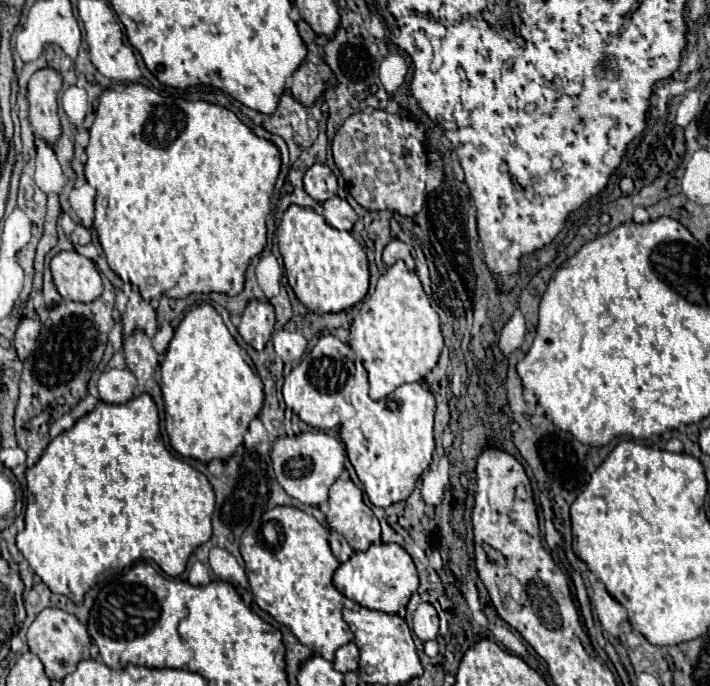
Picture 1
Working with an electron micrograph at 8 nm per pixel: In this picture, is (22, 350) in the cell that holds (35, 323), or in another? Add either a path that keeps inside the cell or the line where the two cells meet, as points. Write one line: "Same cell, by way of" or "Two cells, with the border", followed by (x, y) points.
Same cell, by way of (20, 346)

